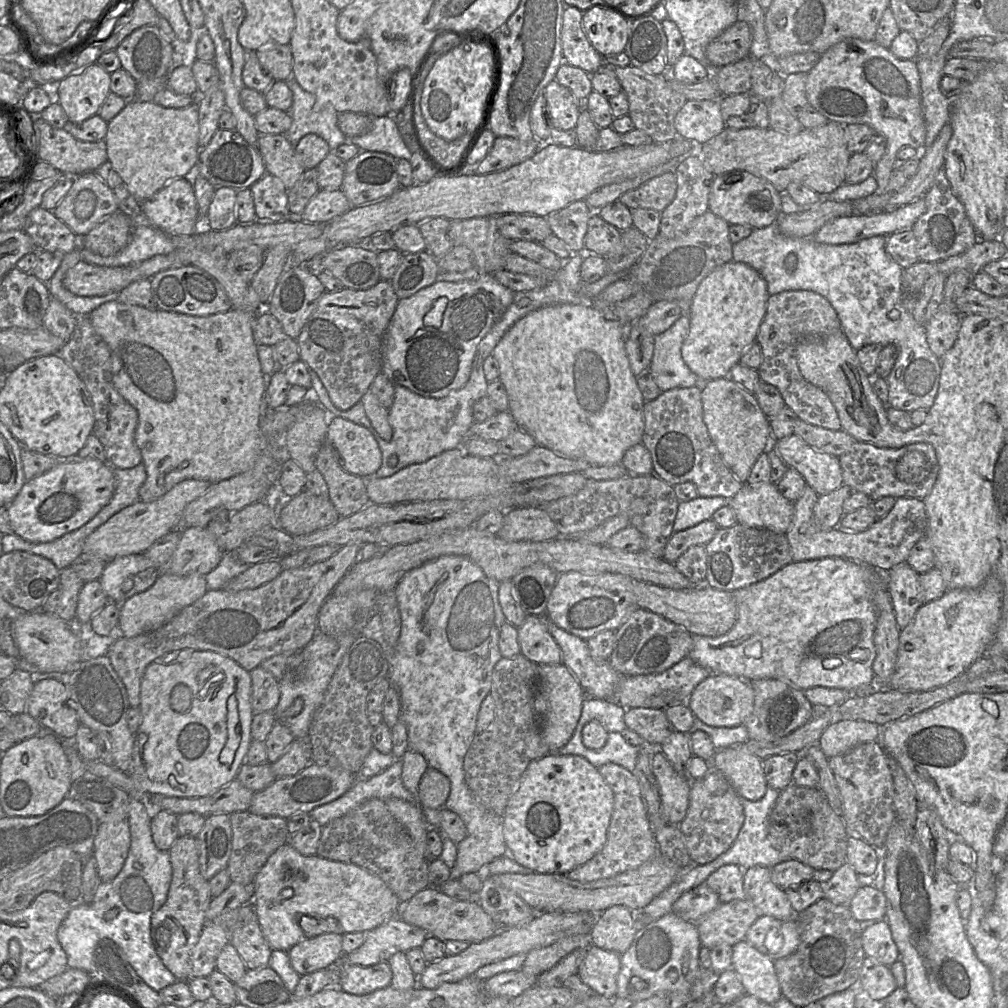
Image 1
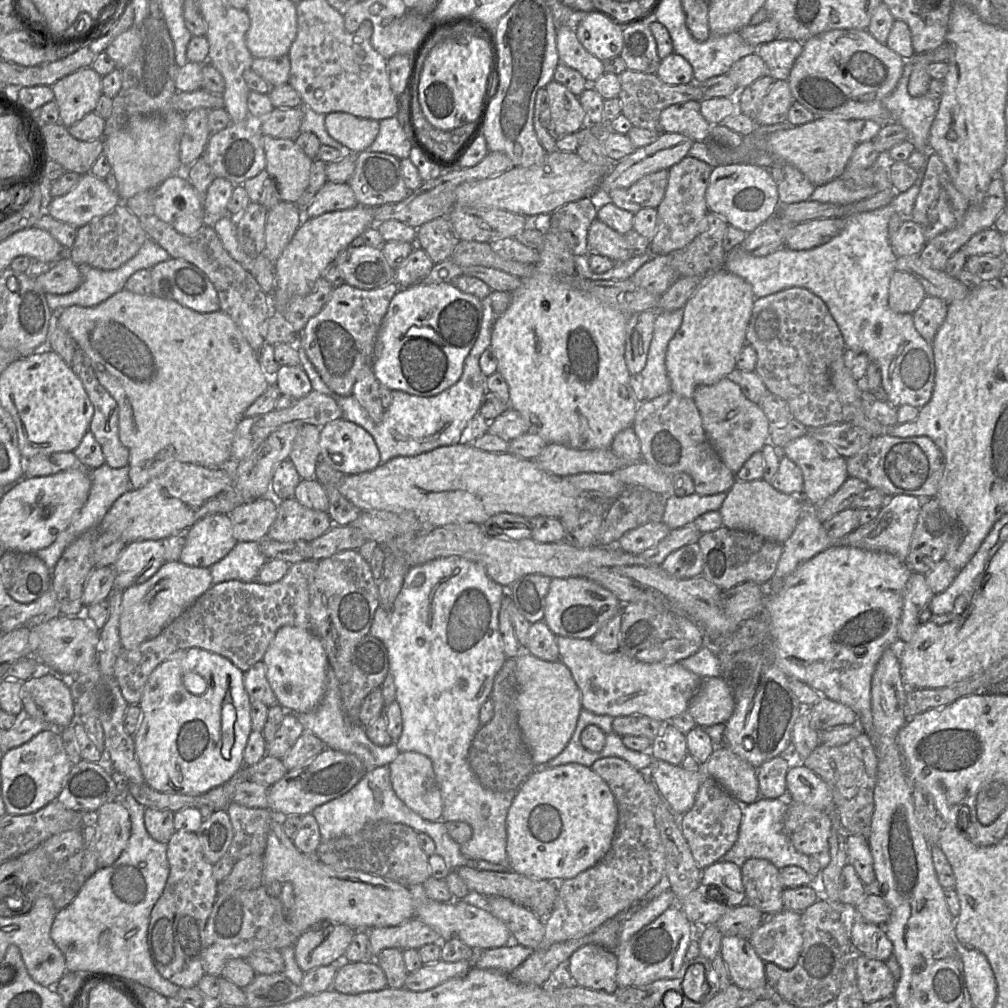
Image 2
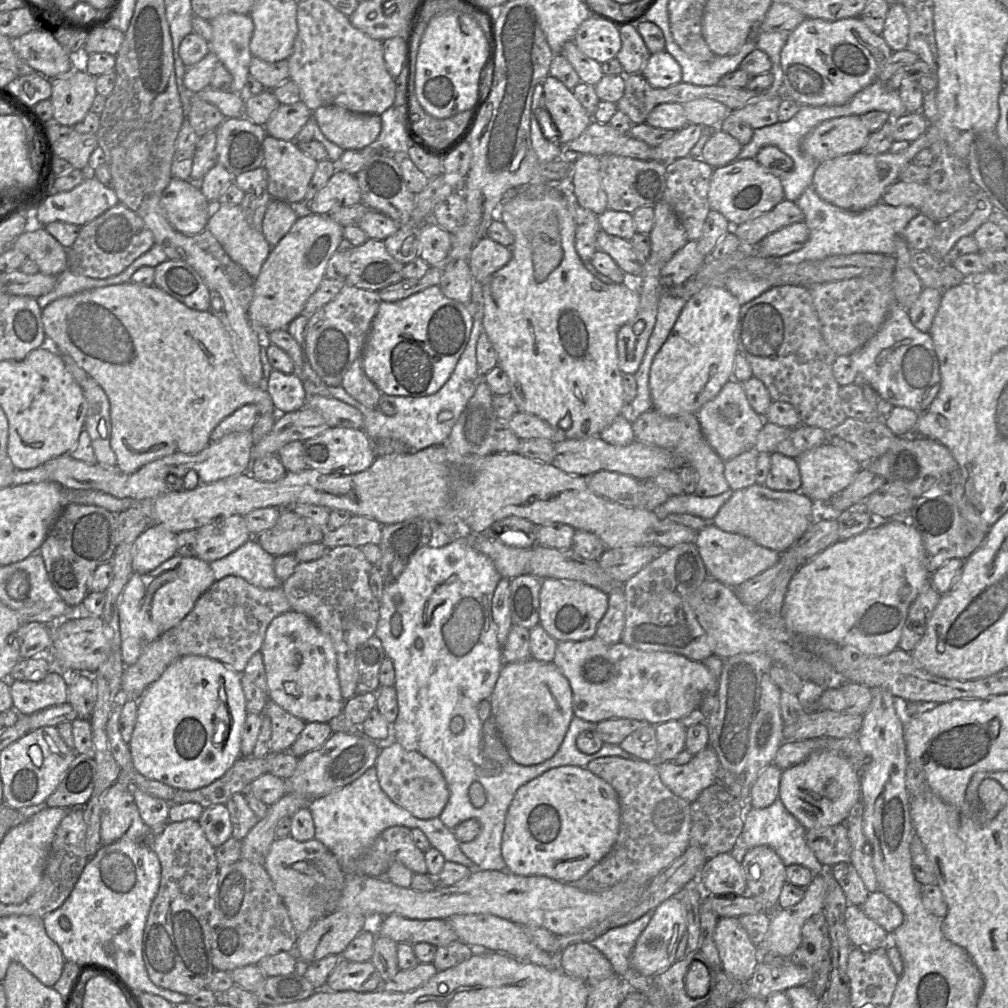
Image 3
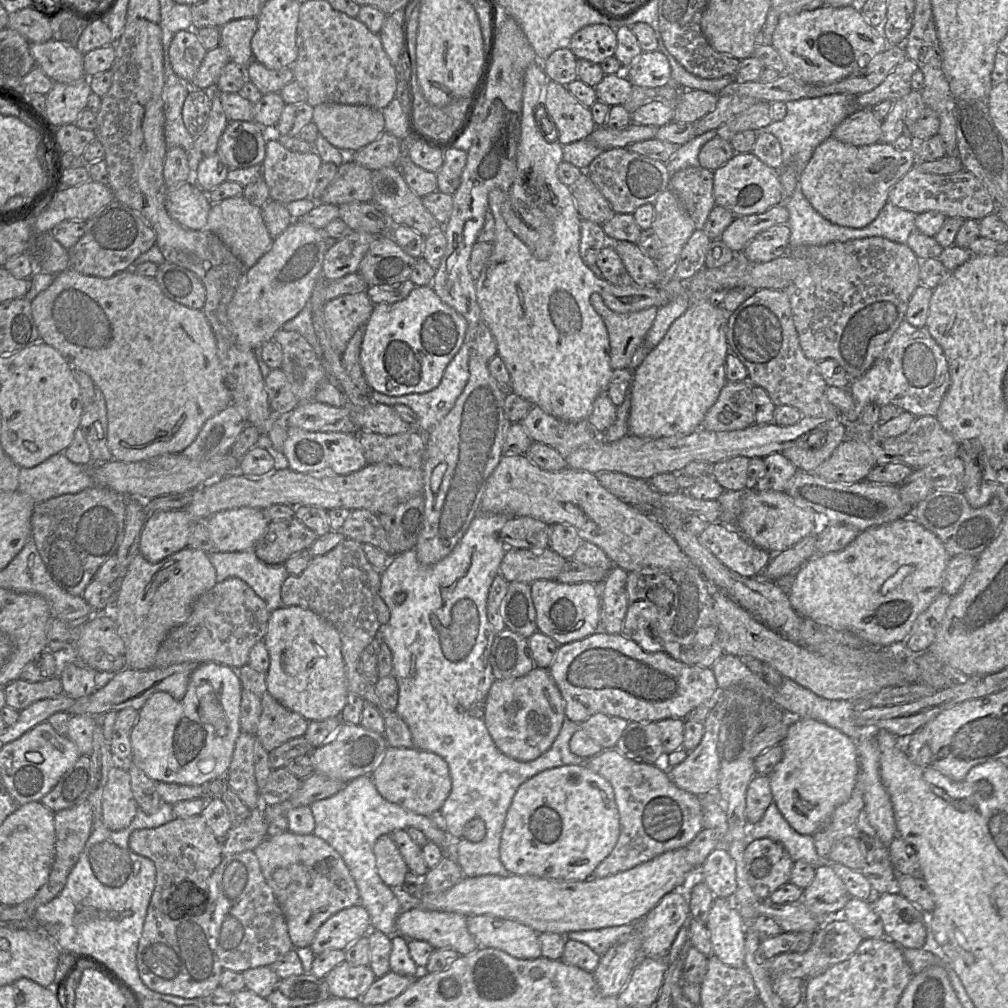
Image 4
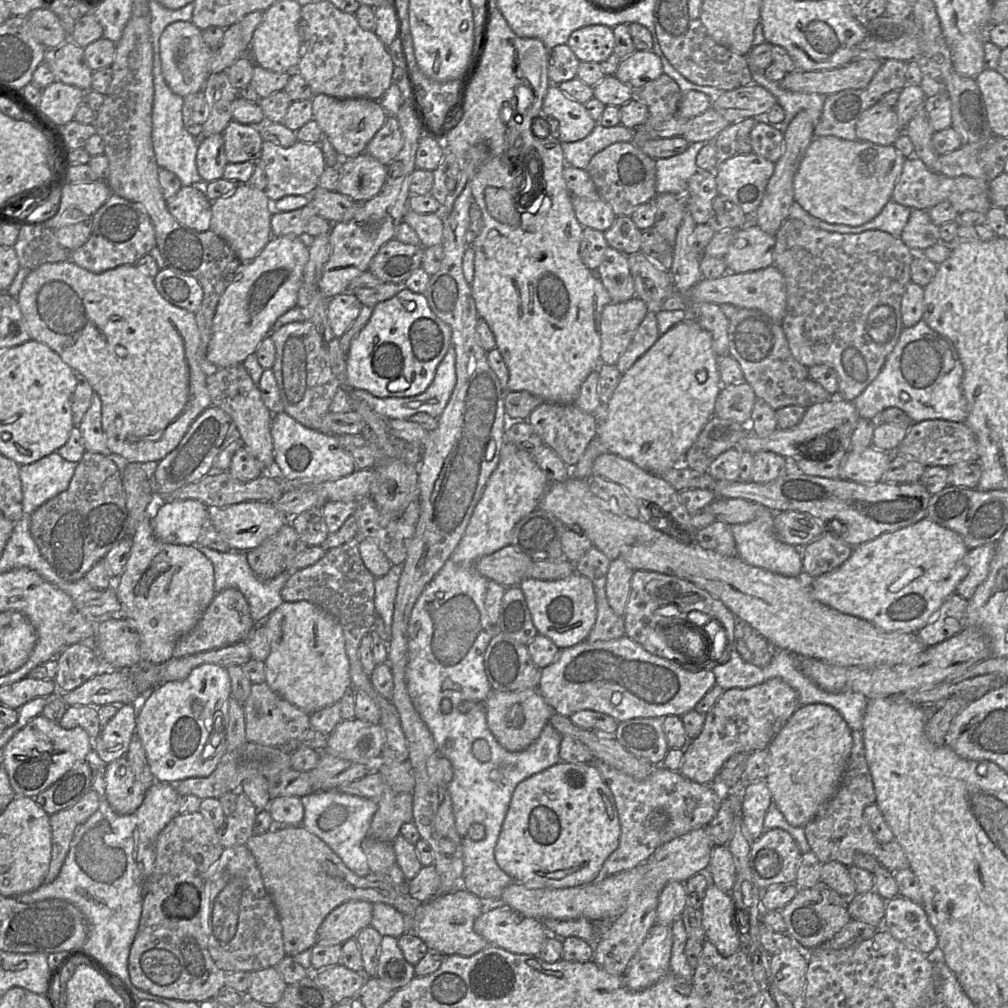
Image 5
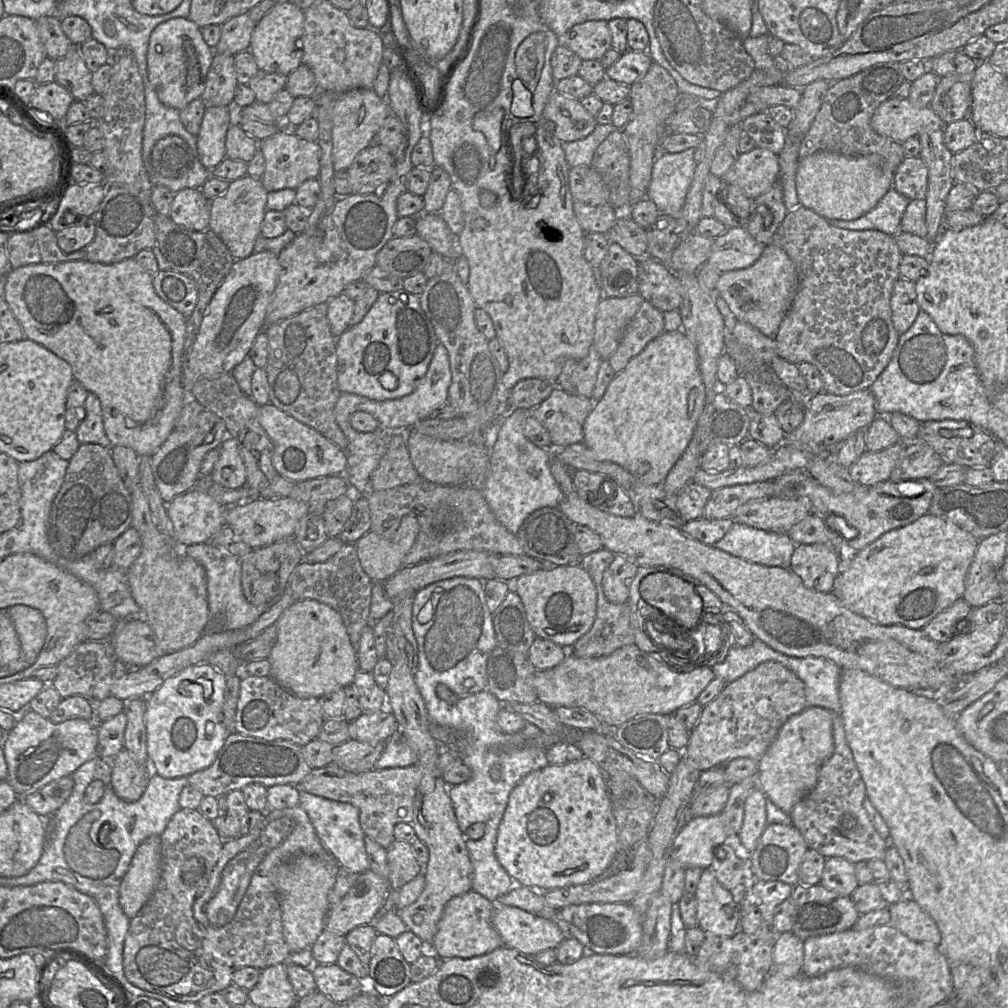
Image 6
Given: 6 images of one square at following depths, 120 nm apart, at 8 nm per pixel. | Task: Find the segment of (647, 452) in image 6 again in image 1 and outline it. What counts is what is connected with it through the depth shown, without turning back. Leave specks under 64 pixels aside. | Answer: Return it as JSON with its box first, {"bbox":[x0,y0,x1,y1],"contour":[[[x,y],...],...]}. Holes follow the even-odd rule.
{"bbox":[681,260,770,383],"contour":[[[733,260],[716,267],[699,284],[687,316],[689,331],[681,356],[700,383],[728,376],[744,351],[757,337],[770,294],[761,275],[745,263]]]}

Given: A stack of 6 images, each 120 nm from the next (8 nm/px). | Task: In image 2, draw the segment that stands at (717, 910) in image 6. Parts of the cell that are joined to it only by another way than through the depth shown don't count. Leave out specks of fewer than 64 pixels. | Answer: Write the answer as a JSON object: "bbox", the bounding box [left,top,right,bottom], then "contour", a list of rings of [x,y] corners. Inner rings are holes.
{"bbox":[720,936,766,990],"contour":[[[723,936],[720,954],[733,984],[745,990],[759,990],[766,987],[765,963],[748,939]]]}

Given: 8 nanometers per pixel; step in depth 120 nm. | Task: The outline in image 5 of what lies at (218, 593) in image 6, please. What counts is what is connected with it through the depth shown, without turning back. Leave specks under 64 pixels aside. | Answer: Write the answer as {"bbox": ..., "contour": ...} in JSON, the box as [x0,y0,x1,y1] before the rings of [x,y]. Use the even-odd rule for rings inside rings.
{"bbox":[194,544,291,623],"contour":[[[199,544],[194,546],[196,546],[213,564],[215,592],[219,593],[227,588],[239,590],[245,596],[249,604],[250,614],[255,623],[265,620],[284,602],[281,591],[288,581],[291,571],[285,571],[271,580],[262,581],[258,579],[249,566],[246,557],[247,551],[230,550],[228,552],[219,552]]]}

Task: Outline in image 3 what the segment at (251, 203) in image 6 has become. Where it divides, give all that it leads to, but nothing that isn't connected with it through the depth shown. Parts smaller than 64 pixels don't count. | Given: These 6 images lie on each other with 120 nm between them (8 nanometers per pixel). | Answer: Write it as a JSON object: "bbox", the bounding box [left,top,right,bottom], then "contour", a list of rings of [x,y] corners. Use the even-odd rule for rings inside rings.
{"bbox":[207,203,273,279],"contour":[[[211,203],[214,210],[208,220],[207,229],[215,236],[228,256],[255,279],[273,247],[266,241],[262,231],[255,230],[248,224],[240,205]]]}

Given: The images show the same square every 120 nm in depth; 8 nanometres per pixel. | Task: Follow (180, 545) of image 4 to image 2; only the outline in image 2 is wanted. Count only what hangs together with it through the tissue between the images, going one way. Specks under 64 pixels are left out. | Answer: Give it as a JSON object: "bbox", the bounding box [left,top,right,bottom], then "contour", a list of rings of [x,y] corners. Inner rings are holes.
{"bbox":[113,540,166,588],"contour":[[[161,540],[128,543],[113,565],[115,588],[126,588],[149,580],[166,562]]]}

